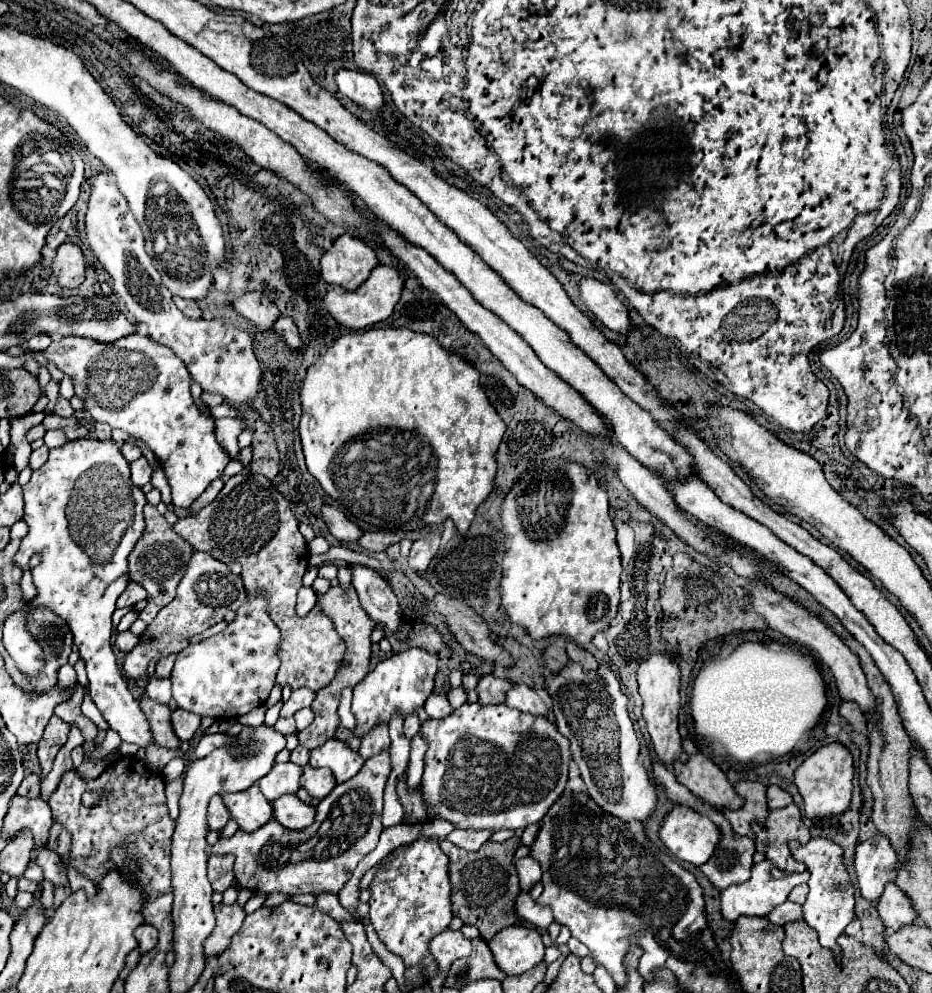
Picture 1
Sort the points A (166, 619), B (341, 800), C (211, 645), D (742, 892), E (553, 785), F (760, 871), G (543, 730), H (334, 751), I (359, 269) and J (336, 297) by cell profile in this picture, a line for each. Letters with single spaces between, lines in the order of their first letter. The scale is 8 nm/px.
A
B
C
D F
E G
H
I
J

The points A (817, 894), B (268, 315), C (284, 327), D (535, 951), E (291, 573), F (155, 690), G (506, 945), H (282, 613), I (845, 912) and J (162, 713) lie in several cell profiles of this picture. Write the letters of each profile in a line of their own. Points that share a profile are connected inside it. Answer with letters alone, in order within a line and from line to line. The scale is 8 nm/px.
A I
B
C
D G
E H
F
J

